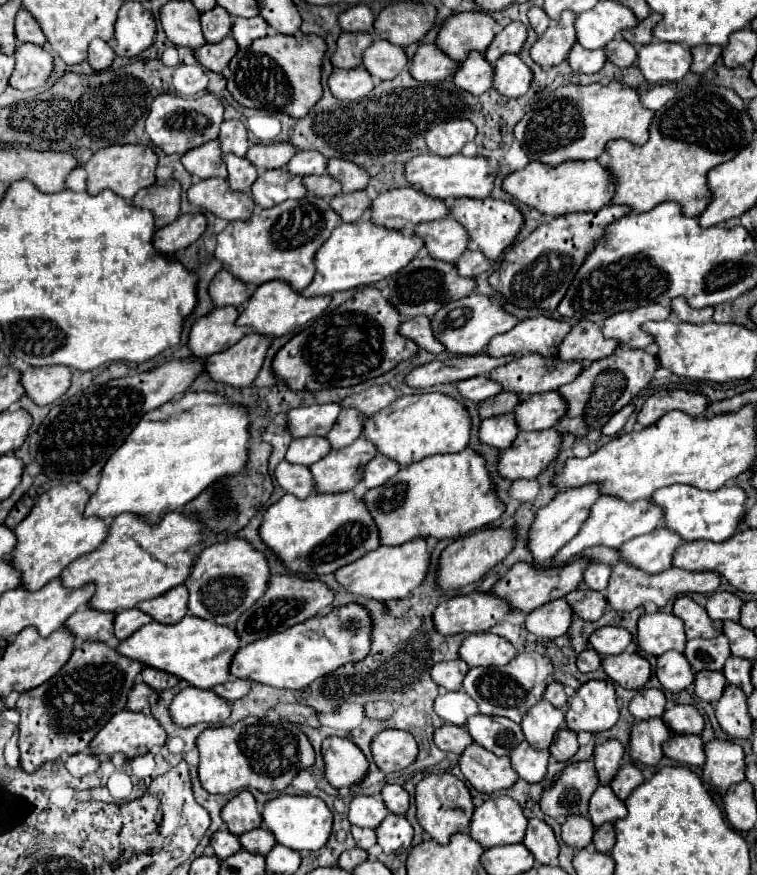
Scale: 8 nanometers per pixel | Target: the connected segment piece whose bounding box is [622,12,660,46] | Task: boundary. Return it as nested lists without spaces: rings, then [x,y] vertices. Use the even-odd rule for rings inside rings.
[[[652,12],[648,18],[640,20],[636,28],[624,30],[624,32],[622,32],[622,38],[628,40],[628,42],[634,44],[634,46],[644,46],[644,44],[648,44],[648,42],[652,40],[652,28],[654,28],[658,22],[660,22],[660,14]]]

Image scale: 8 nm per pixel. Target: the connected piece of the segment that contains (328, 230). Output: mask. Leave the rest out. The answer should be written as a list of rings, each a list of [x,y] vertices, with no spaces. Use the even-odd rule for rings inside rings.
[[[308,194],[300,200],[286,200],[284,204],[256,210],[250,220],[230,222],[218,234],[214,256],[246,284],[260,286],[270,280],[286,280],[296,292],[302,292],[314,280],[316,252],[340,222],[340,214],[332,210],[326,198]]]

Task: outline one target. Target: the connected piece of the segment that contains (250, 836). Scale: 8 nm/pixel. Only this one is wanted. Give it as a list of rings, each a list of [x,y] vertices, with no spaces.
[[[260,826],[256,830],[250,830],[250,832],[244,832],[238,838],[240,838],[240,844],[242,844],[244,850],[250,848],[248,852],[252,852],[252,854],[256,854],[256,852],[262,850],[262,856],[266,856],[272,850],[272,846],[276,844],[274,836],[264,826]]]

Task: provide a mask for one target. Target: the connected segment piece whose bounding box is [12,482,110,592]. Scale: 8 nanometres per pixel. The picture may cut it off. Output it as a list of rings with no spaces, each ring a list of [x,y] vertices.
[[[78,482],[54,486],[40,496],[32,512],[22,520],[22,524],[16,526],[14,534],[18,544],[12,562],[22,572],[22,586],[26,590],[40,590],[44,584],[58,578],[72,560],[92,552],[110,534],[110,528],[104,520],[96,516],[84,516],[84,506],[88,500],[90,492],[82,490]]]

